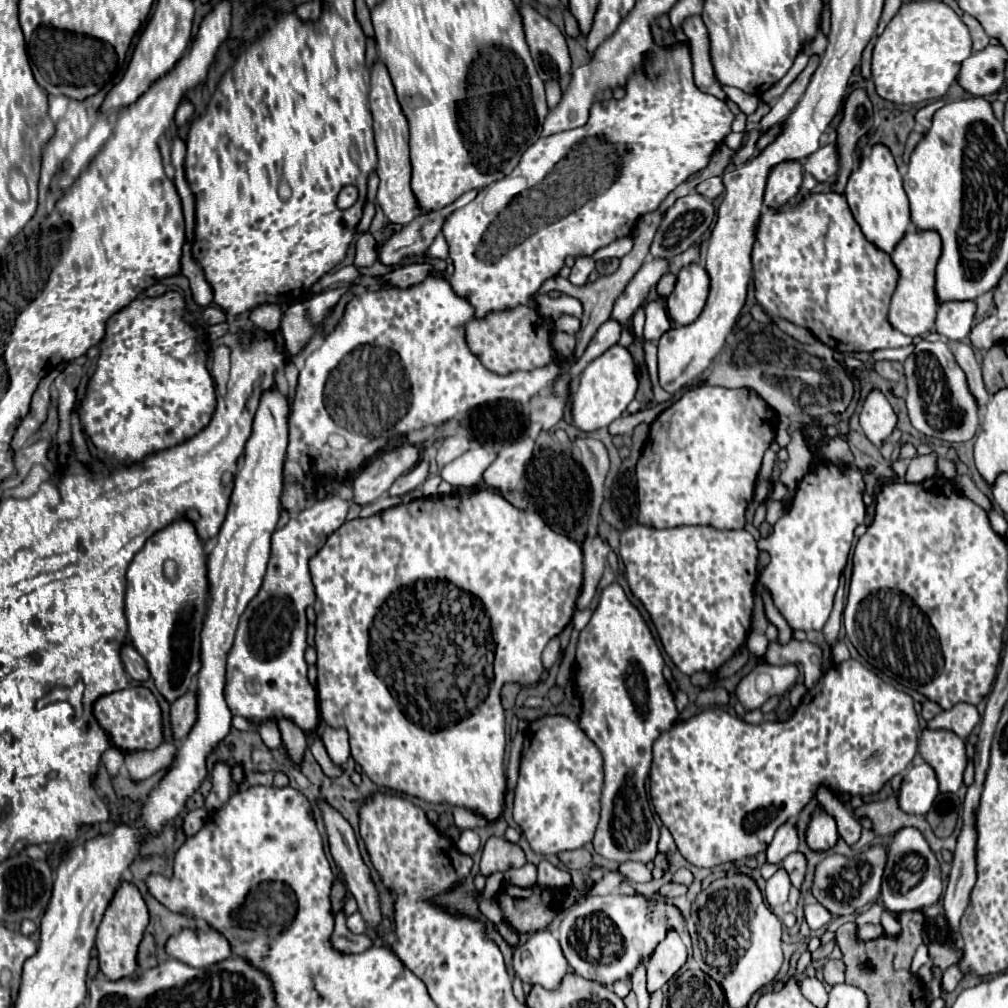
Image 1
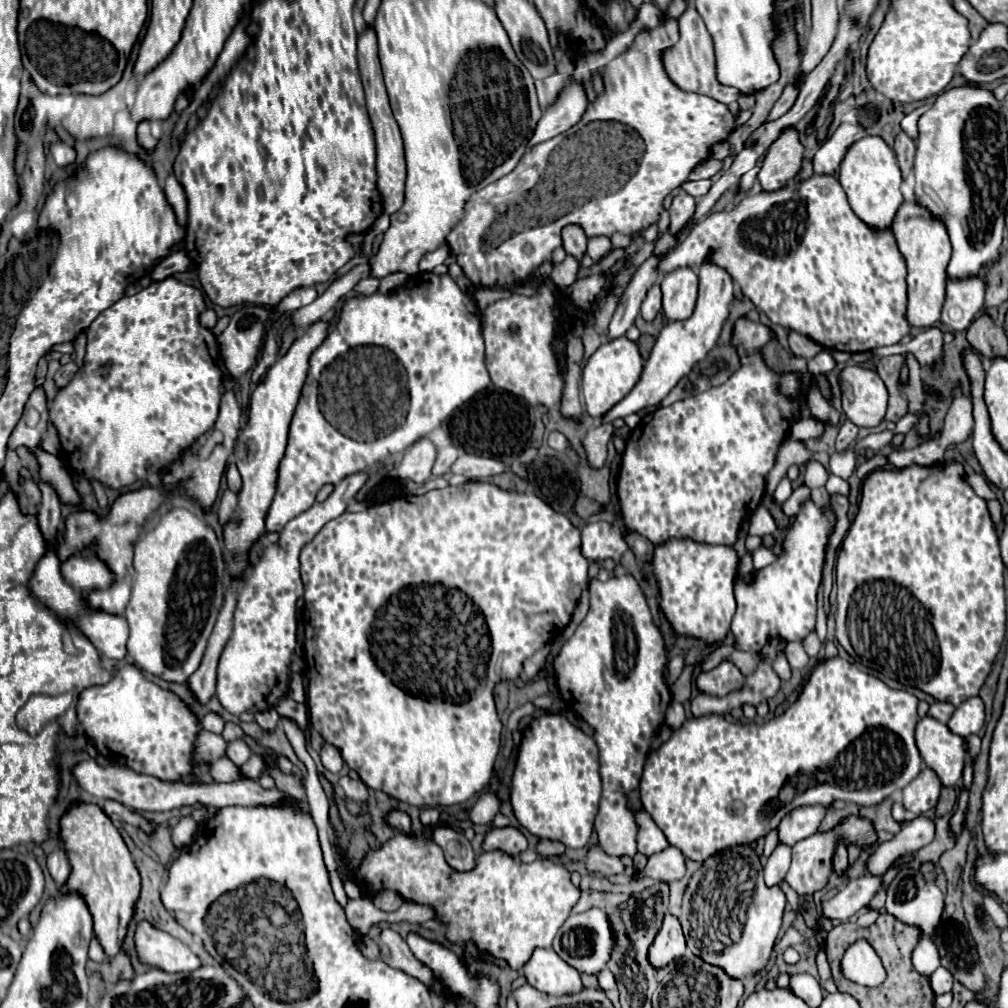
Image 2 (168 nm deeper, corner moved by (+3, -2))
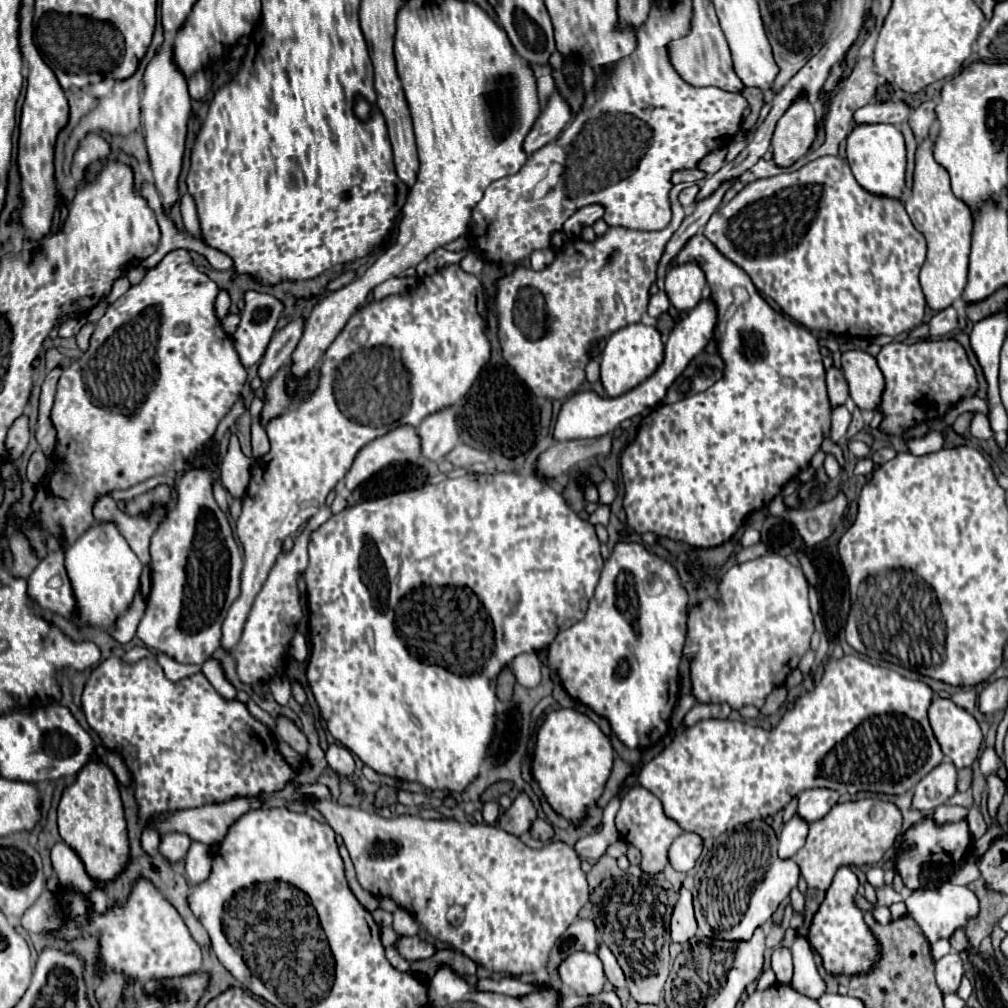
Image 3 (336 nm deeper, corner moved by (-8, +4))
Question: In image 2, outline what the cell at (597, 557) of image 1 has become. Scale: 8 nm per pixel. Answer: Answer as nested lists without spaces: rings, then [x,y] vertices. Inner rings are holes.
[[[594,521],[588,523],[582,529],[582,545],[590,561],[594,559],[620,559],[622,553],[628,549],[626,539],[622,533],[606,521]]]

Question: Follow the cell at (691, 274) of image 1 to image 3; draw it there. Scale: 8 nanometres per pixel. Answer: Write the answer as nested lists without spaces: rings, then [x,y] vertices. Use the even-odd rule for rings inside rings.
[[[695,263],[673,265],[665,275],[665,291],[671,299],[671,305],[679,311],[691,311],[703,297],[705,273]]]

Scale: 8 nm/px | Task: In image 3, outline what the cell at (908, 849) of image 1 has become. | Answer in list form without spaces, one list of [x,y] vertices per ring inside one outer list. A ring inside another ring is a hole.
[[[921,885],[919,889],[911,891],[905,899],[907,913],[917,921],[917,925],[923,929],[929,943],[935,943],[937,939],[949,939],[953,931],[967,925],[969,917],[975,917],[979,911],[977,897],[967,889],[959,885]]]

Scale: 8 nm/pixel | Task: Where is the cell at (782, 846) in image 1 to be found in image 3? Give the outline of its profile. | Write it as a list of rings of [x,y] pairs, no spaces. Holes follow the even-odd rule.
[[[807,789],[799,795],[797,815],[803,817],[807,823],[823,819],[833,805],[837,805],[839,793],[831,789]]]

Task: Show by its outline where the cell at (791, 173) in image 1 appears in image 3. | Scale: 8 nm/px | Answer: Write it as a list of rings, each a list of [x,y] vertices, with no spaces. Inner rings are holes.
[[[797,99],[787,113],[779,119],[773,133],[773,161],[779,167],[791,167],[801,159],[815,141],[817,119],[813,105],[805,99]]]

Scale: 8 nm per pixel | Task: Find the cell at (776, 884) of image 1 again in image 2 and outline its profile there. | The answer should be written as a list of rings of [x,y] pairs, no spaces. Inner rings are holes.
[[[784,843],[776,845],[776,849],[772,851],[772,855],[764,865],[764,879],[768,885],[776,885],[784,881],[784,875],[788,873],[788,867],[790,867],[790,853],[792,849],[788,845]]]

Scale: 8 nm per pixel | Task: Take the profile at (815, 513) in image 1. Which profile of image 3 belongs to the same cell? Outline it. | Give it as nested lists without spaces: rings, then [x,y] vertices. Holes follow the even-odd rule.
[[[778,553],[731,567],[719,583],[719,601],[707,599],[689,611],[683,655],[691,659],[693,695],[701,703],[727,701],[733,709],[741,709],[743,705],[755,705],[761,709],[771,689],[783,685],[785,677],[797,667],[799,659],[809,649],[813,633],[815,625],[809,607],[809,583],[801,567],[791,565]]]

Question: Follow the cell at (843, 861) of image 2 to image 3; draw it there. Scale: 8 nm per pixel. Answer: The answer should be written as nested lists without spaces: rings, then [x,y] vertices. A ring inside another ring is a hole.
[[[847,865],[839,867],[831,887],[827,889],[827,897],[821,903],[817,915],[813,917],[813,923],[809,929],[811,945],[819,951],[819,955],[823,957],[825,969],[833,975],[867,973],[871,969],[873,961],[879,957],[879,945],[863,921],[861,909],[857,909],[853,903],[857,885],[859,885],[859,881],[857,881],[857,875],[851,871],[851,867],[847,867]]]

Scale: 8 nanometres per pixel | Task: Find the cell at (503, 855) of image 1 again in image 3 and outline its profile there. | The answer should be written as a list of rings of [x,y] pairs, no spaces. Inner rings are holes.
[[[521,793],[521,795],[513,801],[513,805],[501,815],[499,825],[501,825],[501,829],[505,829],[507,833],[521,837],[521,835],[529,833],[529,829],[531,829],[531,825],[533,825],[535,819],[537,819],[537,811],[535,811],[533,803],[529,801],[529,797],[527,797],[525,793]]]

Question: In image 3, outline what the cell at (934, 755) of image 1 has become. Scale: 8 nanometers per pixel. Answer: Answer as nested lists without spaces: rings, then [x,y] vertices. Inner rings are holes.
[[[935,697],[929,707],[929,723],[943,755],[947,755],[957,769],[971,767],[983,741],[975,717],[953,701]]]

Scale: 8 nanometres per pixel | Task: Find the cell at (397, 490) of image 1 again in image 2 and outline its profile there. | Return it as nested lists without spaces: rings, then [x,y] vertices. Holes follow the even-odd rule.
[[[426,437],[418,439],[398,459],[398,465],[396,465],[398,477],[412,479],[416,483],[424,483],[430,477],[436,455],[438,455],[436,445],[430,439],[426,439]]]

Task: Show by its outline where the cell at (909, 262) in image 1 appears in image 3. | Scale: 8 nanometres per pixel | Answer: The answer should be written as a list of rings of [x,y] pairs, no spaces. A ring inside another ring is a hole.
[[[929,139],[919,143],[915,177],[913,177],[913,193],[905,201],[905,209],[915,229],[927,241],[927,261],[919,275],[925,301],[933,311],[947,309],[961,297],[967,283],[967,263],[969,263],[973,223],[971,223],[969,207],[953,195],[947,171],[935,163]]]

